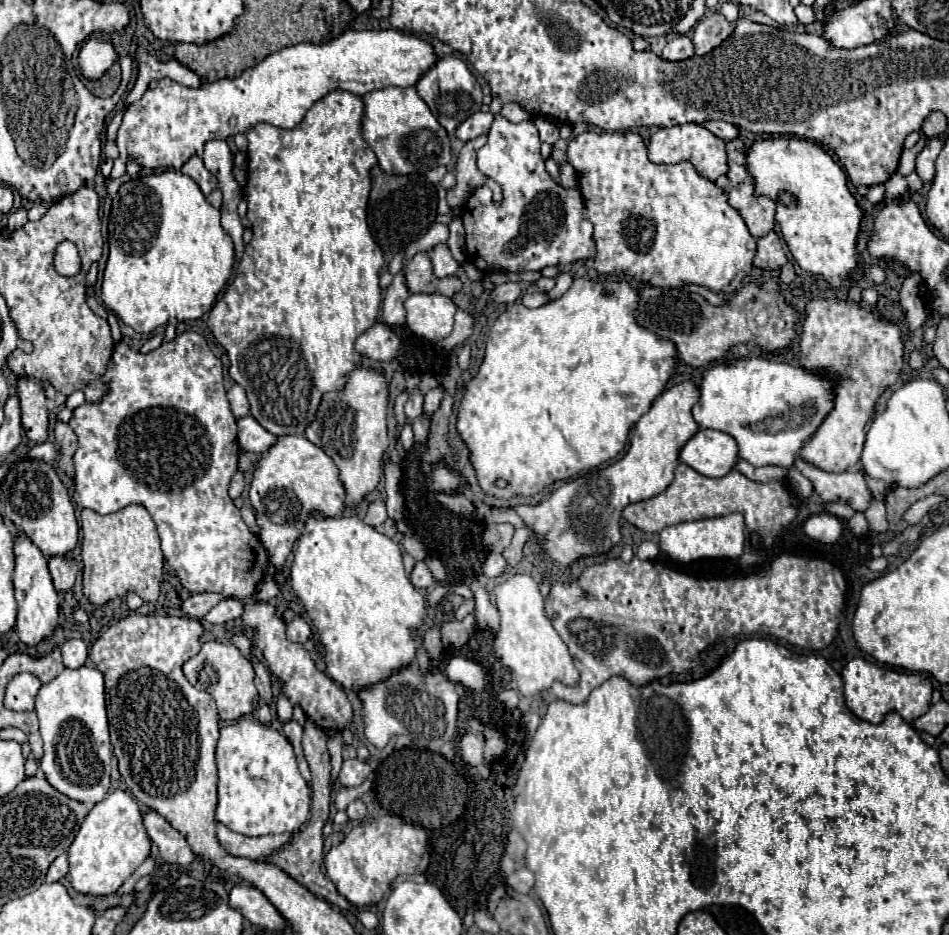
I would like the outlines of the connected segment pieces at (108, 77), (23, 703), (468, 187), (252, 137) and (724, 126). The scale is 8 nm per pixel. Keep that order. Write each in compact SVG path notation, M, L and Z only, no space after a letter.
M114 62L112 68L110 68L102 78L98 78L98 80L86 80L82 74L80 74L80 78L82 78L84 86L86 86L94 96L98 96L98 98L108 98L108 96L112 96L112 94L118 90L118 86L120 86L120 82L122 82L122 78L120 78L120 64Z
M30 672L16 674L6 686L4 706L16 712L33 710L38 686L40 686L40 680L34 674Z
M478 136L462 146L456 162L456 186L447 191L450 208L464 206L478 186L492 186L492 180L486 178L476 166L476 150L480 150L480 146L484 144L486 144L486 136Z
M334 90L320 98L304 116L304 120L290 128L276 128L272 124L254 124L248 132L248 180L244 186L244 200L248 202L248 220L252 224L252 240L246 244L246 252L240 260L240 264L234 270L234 278L228 284L226 292L218 298L218 302L212 306L208 316L208 328L216 336L216 340L226 348L230 358L230 378L238 382L250 400L250 414L272 434L286 436L286 434L304 434L306 426L310 424L310 418L314 418L318 402L326 390L340 390L342 382L346 382L346 374L358 366L360 356L354 350L354 338L362 334L362 330L368 330L378 316L378 308L382 302L380 296L380 268L384 264L384 256L374 242L368 224L366 224L366 208L368 208L368 194L370 194L370 170L372 164L376 164L376 154L362 138L362 98L344 90Z
M722 120L702 122L702 126L706 126L710 132L714 132L718 138L722 138L722 140L726 140L726 142L740 136L740 130L738 130L734 124L728 124L728 122L722 122Z

